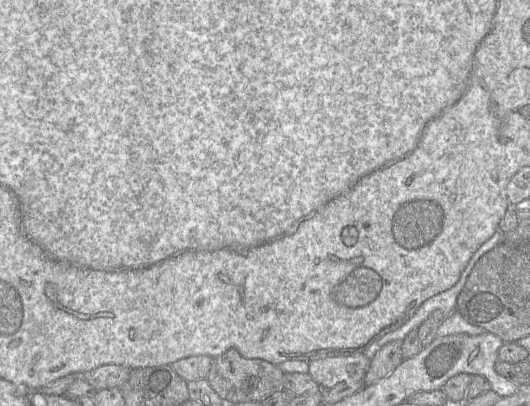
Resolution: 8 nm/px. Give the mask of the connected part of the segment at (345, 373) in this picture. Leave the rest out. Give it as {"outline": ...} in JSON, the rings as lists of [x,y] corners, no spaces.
{"outline":[[[371,353],[326,357],[308,362],[308,374],[323,390],[345,381],[362,381],[371,363]]]}

